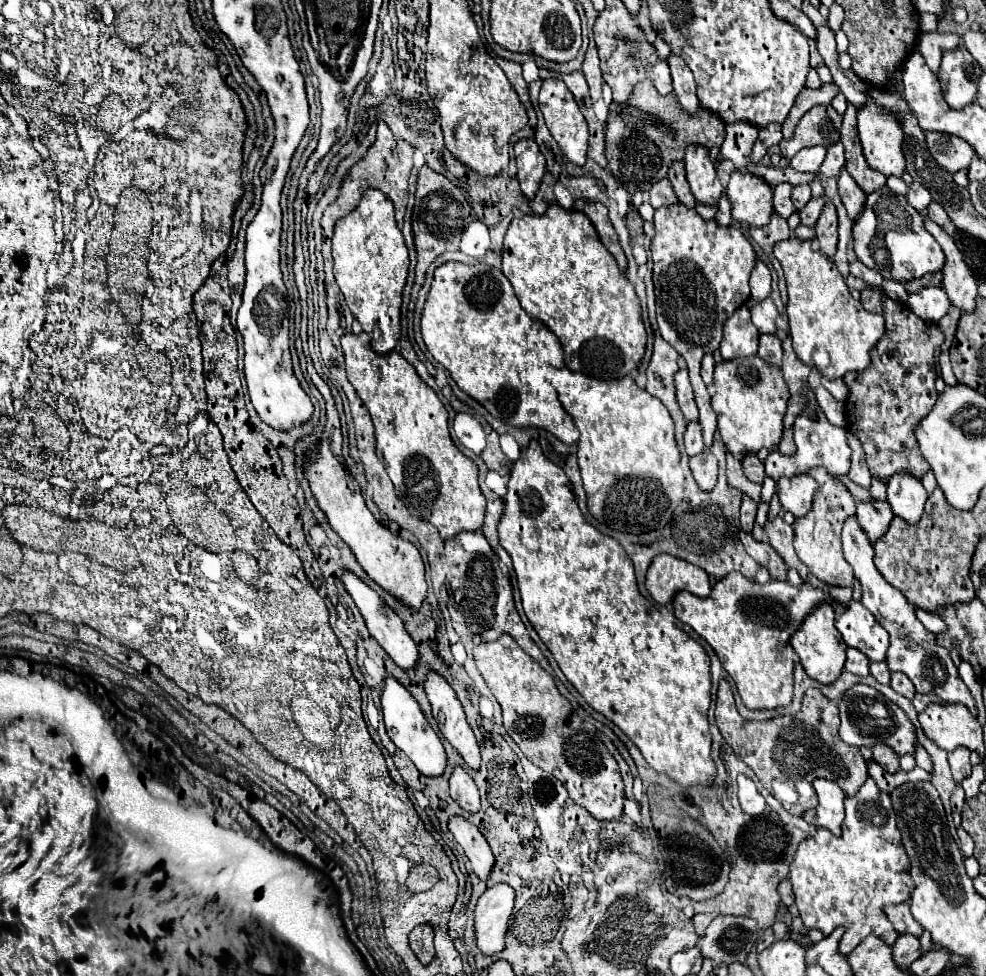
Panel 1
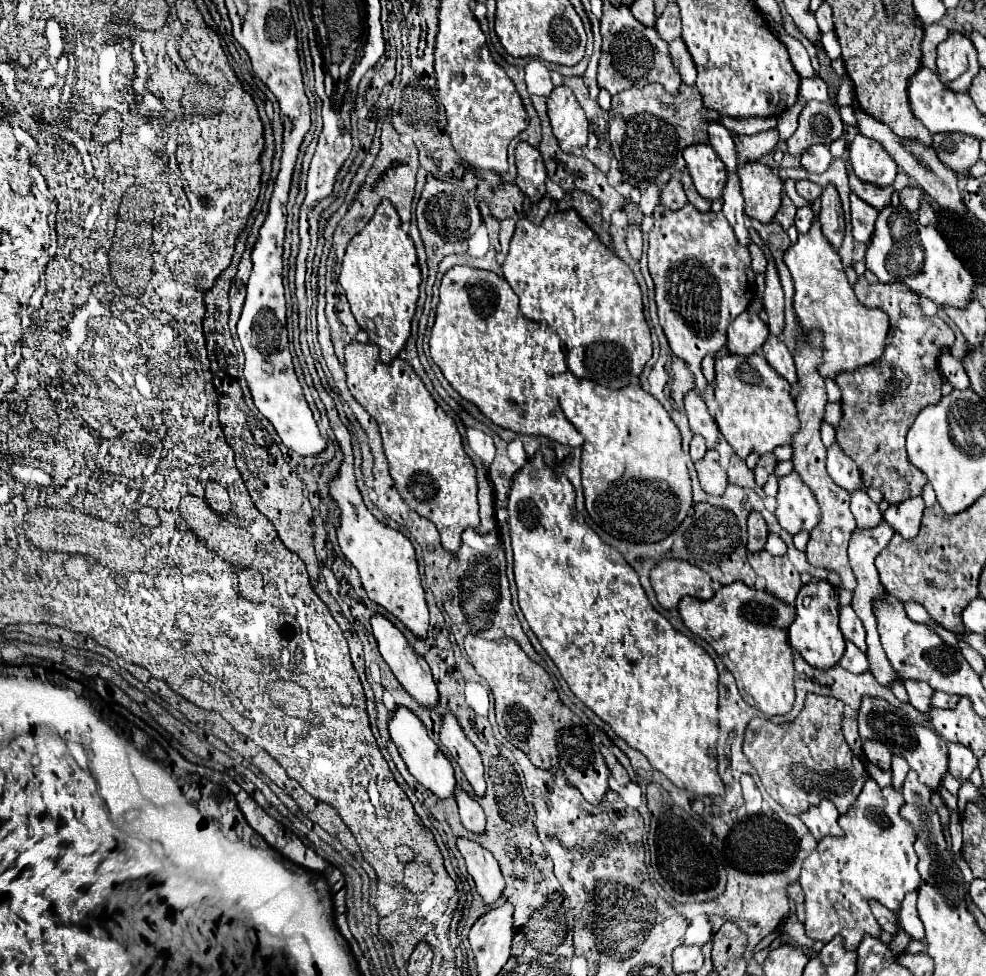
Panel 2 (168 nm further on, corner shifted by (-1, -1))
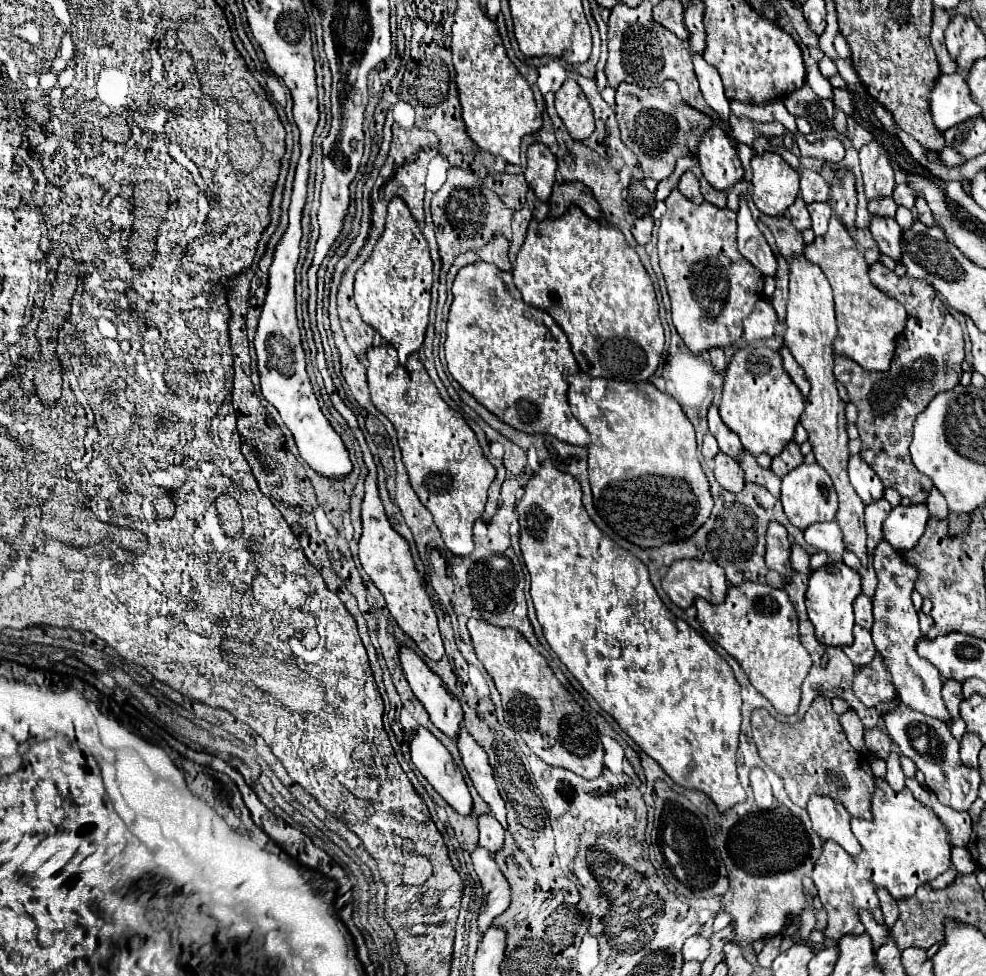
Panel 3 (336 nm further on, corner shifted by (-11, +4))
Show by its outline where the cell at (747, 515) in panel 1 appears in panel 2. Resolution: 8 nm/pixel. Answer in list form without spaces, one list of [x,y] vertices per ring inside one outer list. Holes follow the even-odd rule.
[[[750,512],[750,516],[748,516],[748,550],[752,550],[752,552],[762,550],[766,544],[766,536],[768,536],[768,528],[766,528],[762,514]]]

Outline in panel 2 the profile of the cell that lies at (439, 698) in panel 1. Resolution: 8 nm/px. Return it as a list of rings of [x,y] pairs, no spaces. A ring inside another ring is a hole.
[[[448,710],[442,716],[442,726],[440,726],[440,742],[450,750],[450,754],[456,758],[458,766],[462,768],[464,776],[472,784],[474,792],[478,796],[484,796],[486,792],[486,782],[484,782],[484,766],[480,760],[478,750],[474,744],[466,738],[458,718]]]

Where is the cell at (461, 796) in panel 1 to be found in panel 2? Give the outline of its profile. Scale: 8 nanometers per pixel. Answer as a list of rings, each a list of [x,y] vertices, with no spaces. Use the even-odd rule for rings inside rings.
[[[456,786],[454,798],[458,802],[458,810],[460,810],[460,818],[466,830],[470,832],[484,832],[486,828],[486,814],[482,810],[482,806],[460,786]]]

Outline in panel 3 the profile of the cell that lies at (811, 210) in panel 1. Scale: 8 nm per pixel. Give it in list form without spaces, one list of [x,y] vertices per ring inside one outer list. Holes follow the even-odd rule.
[[[810,203],[808,205],[810,217],[812,217],[812,229],[816,235],[824,235],[828,229],[828,221],[832,217],[832,207],[830,203]]]

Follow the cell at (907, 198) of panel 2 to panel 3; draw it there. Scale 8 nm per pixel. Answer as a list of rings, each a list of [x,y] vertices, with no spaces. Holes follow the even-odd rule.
[[[896,185],[894,193],[892,193],[892,199],[896,201],[896,205],[902,205],[910,211],[914,211],[914,201],[916,201],[916,195],[912,193],[912,189],[908,185]]]

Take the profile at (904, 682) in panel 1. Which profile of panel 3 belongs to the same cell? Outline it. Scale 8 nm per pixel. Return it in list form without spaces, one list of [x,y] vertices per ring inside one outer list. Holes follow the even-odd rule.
[[[946,681],[944,689],[942,689],[942,697],[944,697],[944,703],[946,703],[950,715],[954,719],[958,719],[960,717],[960,701],[962,701],[962,683]]]

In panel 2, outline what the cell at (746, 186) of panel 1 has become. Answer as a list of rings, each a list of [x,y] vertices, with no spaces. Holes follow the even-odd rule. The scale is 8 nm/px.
[[[748,162],[738,166],[742,196],[744,196],[744,212],[746,216],[768,224],[780,208],[782,198],[782,180],[778,174],[758,162]]]

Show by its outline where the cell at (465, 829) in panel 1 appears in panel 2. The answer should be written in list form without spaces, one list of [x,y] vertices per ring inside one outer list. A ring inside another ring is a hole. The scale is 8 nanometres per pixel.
[[[458,836],[456,846],[466,860],[466,868],[476,882],[478,894],[484,898],[486,904],[492,904],[504,890],[504,880],[496,858],[478,842],[464,836]]]

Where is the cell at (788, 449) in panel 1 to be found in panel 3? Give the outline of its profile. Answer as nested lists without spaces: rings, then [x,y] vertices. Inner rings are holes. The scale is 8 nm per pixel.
[[[792,257],[790,261],[790,295],[788,295],[788,315],[786,315],[786,333],[784,333],[784,345],[792,351],[794,359],[800,363],[800,367],[806,371],[806,377],[812,385],[810,395],[806,399],[806,409],[800,417],[800,423],[808,431],[808,439],[812,443],[812,451],[816,455],[816,461],[820,467],[828,471],[828,475],[834,481],[840,509],[836,513],[836,521],[844,533],[846,549],[856,553],[866,565],[866,527],[864,527],[864,503],[860,497],[856,497],[856,491],[850,485],[848,479],[848,433],[846,433],[846,405],[838,397],[836,379],[832,375],[834,367],[834,353],[832,353],[832,341],[836,339],[836,317],[834,317],[834,301],[832,301],[832,287],[826,279],[826,275],[812,263],[808,263],[804,257]]]

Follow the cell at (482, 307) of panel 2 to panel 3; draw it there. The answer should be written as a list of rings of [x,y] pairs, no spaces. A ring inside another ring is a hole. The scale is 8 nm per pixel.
[[[476,261],[472,265],[462,267],[456,275],[452,293],[454,301],[448,313],[446,361],[448,361],[448,371],[462,385],[462,389],[466,389],[480,405],[484,405],[500,421],[508,423],[510,427],[522,433],[528,435],[546,433],[564,443],[588,447],[590,435],[576,421],[566,399],[566,391],[570,389],[570,379],[576,373],[584,372],[579,369],[572,355],[568,337],[554,323],[554,319],[548,313],[532,305],[526,305],[520,297],[520,291],[512,283],[512,273],[502,271],[492,263]]]

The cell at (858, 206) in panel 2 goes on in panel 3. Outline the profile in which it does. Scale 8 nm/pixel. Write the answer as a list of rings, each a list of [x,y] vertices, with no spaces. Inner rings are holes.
[[[872,217],[870,231],[872,231],[874,241],[878,243],[878,249],[898,263],[900,253],[902,253],[902,249],[900,249],[900,233],[902,233],[902,229],[896,223],[896,219]]]

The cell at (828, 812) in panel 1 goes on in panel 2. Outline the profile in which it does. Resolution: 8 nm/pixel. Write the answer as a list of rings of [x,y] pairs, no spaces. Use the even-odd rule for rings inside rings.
[[[822,800],[818,806],[810,806],[808,812],[800,814],[800,818],[816,840],[824,836],[842,836],[842,828],[838,826],[838,810],[830,800]]]

